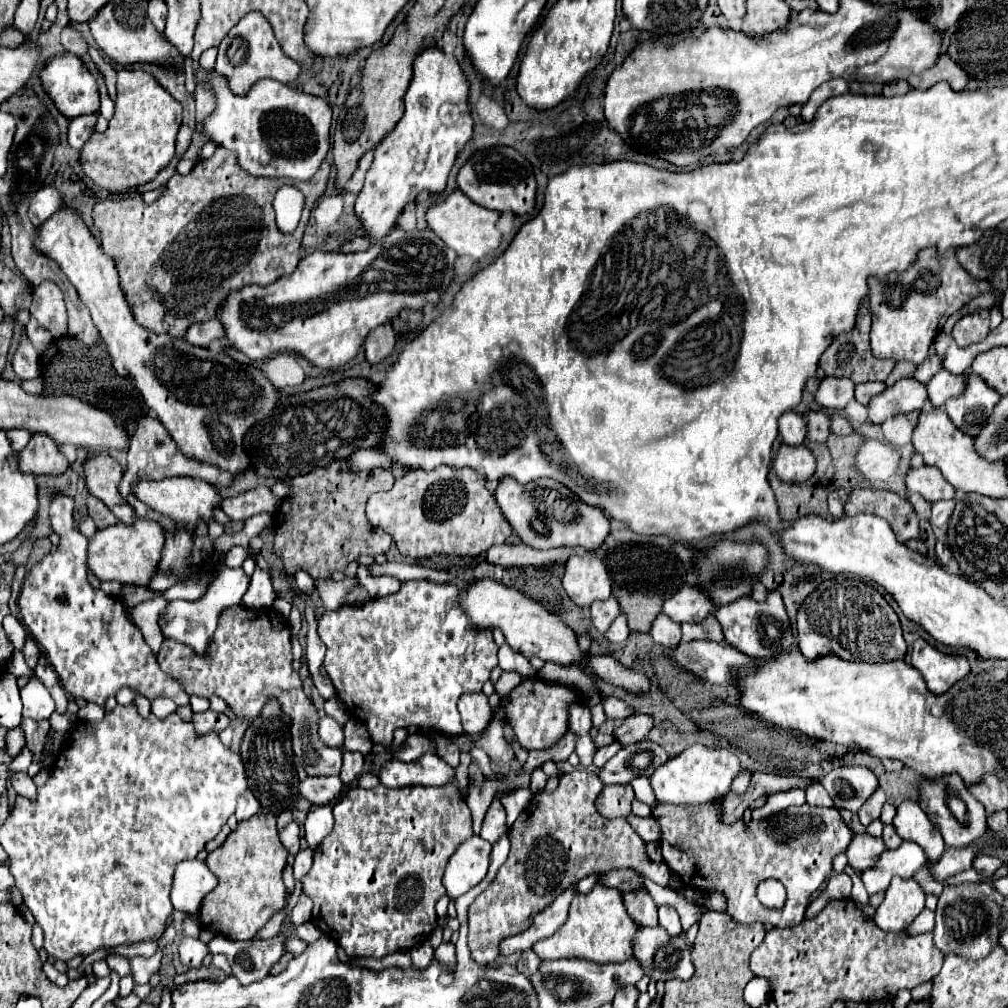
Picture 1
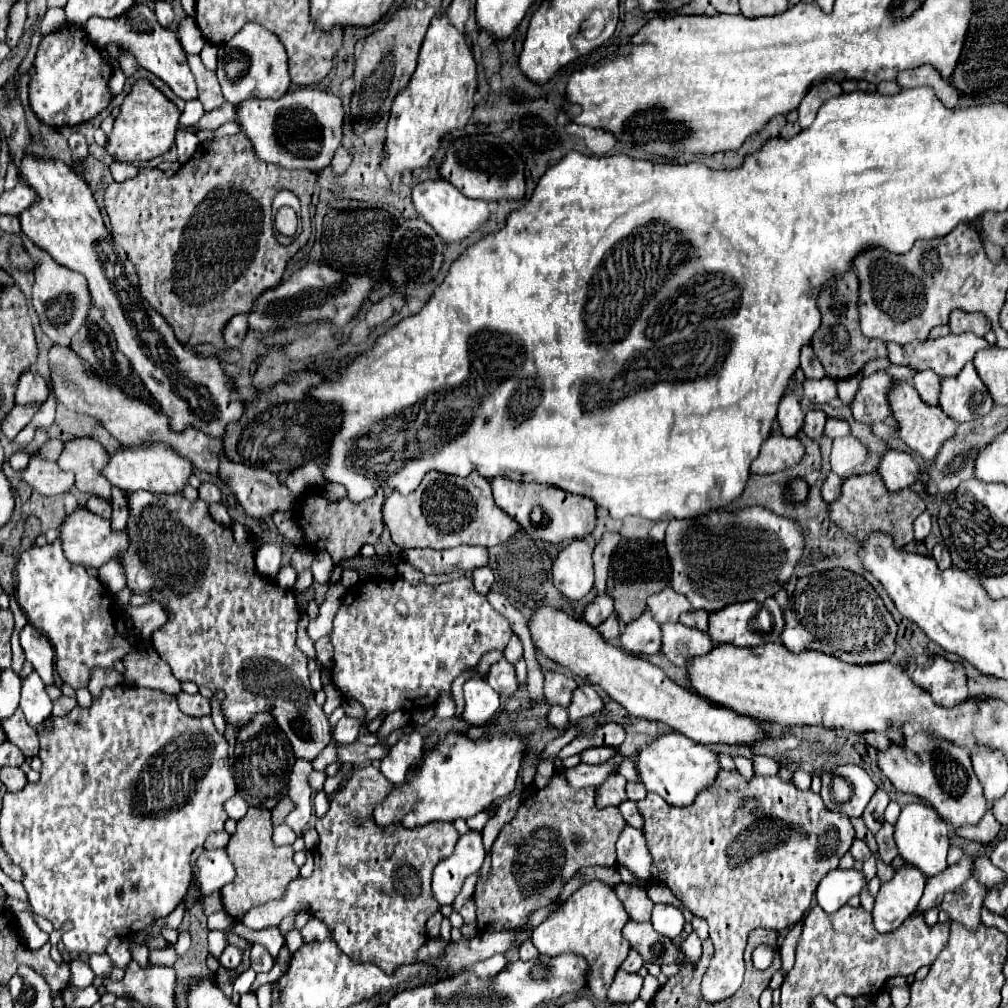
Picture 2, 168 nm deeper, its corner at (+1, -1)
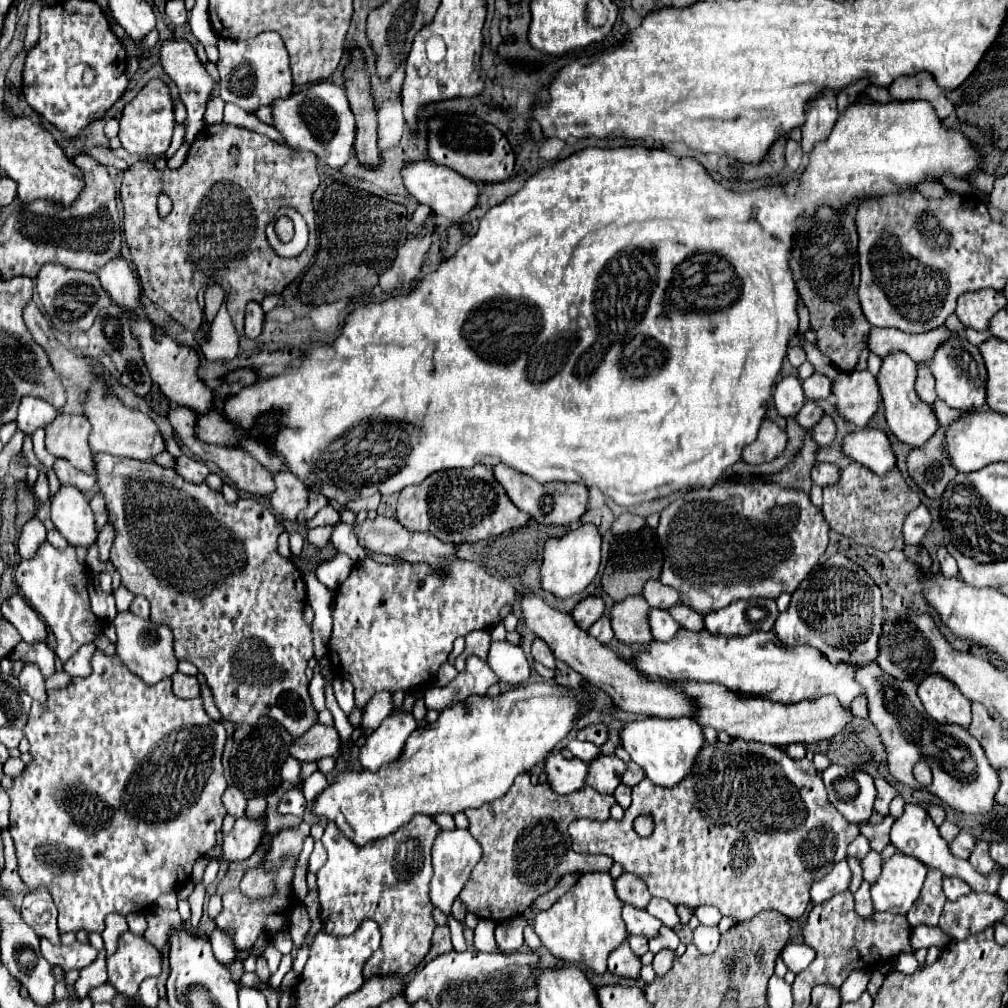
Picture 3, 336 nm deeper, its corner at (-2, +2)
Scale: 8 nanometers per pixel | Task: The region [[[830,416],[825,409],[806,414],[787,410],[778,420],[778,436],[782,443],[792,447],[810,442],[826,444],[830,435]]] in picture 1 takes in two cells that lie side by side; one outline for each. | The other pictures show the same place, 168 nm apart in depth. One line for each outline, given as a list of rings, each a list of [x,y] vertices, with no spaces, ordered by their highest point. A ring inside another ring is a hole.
[[[821,409],[805,414],[807,420],[807,443],[826,444],[830,435],[831,413]]]
[[[787,410],[778,420],[778,436],[782,443],[792,447],[807,443],[807,420],[805,414]]]

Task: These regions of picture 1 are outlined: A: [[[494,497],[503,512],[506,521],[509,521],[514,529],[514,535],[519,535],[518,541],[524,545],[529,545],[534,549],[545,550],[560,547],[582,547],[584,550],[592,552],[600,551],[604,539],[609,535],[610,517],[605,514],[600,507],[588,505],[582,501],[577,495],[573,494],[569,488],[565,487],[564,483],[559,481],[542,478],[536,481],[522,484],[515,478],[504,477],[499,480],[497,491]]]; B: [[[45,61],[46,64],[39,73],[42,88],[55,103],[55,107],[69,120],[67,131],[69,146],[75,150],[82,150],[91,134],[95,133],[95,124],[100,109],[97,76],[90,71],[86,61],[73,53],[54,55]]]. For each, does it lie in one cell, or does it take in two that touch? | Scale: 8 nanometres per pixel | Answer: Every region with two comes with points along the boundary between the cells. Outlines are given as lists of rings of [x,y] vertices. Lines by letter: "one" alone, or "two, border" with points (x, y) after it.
A: one
B: two, border (97, 113), (81, 114), (69, 120)

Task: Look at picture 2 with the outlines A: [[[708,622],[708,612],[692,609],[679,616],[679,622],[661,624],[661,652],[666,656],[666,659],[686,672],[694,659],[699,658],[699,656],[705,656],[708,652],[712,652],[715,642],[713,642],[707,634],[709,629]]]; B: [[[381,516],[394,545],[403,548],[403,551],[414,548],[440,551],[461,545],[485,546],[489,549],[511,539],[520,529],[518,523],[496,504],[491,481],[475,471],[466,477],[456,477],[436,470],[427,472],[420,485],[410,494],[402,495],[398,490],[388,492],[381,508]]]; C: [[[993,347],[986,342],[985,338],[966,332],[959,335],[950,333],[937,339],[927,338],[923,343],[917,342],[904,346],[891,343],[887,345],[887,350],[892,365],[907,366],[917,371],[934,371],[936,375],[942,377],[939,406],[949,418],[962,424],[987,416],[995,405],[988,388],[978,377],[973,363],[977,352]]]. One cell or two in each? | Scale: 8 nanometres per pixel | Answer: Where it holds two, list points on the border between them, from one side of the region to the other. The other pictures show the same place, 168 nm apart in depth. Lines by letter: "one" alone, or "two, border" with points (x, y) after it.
A: two, border (679, 622), (693, 627), (706, 633)
B: one
C: two, border (972, 363), (968, 362), (955, 375), (946, 376), (943, 379)

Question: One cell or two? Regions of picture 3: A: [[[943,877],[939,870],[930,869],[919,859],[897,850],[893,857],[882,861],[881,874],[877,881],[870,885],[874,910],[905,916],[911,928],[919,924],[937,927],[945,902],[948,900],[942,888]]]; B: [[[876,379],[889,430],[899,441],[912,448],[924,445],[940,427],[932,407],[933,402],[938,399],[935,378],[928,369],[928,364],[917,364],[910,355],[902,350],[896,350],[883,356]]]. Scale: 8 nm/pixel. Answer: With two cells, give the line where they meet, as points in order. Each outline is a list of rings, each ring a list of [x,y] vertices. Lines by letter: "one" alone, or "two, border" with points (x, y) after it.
A: two, border (928, 868), (917, 899), (905, 915)
B: two, border (918, 364), (914, 391), (920, 400), (931, 406)

